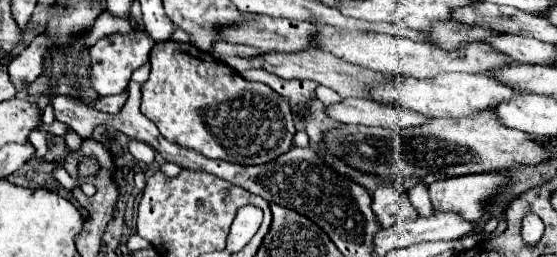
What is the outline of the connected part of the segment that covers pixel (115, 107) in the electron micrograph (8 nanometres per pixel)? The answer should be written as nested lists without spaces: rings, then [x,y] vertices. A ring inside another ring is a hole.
[[[126,89],[124,93],[120,93],[120,95],[100,97],[98,101],[94,101],[94,103],[88,103],[88,105],[96,107],[98,111],[104,111],[104,113],[118,113],[118,111],[120,111],[120,107],[126,103],[126,99],[128,99],[128,89]]]

